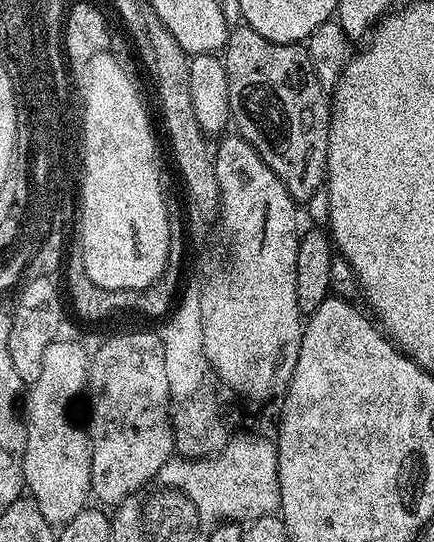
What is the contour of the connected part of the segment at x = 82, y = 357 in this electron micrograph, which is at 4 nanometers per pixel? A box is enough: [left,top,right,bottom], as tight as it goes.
[22,341,91,525]

